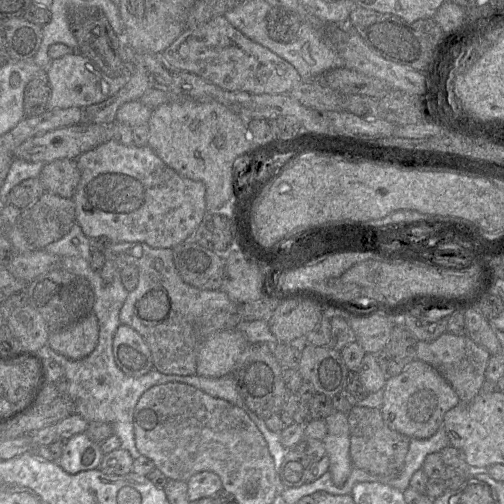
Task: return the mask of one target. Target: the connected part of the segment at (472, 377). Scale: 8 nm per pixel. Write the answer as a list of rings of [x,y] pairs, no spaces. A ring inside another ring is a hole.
[[[449,332],[432,342],[418,341],[416,344],[417,359],[435,368],[451,385],[461,402],[470,402],[481,392],[490,356],[484,347],[469,336],[457,336]]]

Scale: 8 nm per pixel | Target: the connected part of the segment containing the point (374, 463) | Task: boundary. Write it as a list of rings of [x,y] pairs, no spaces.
[[[353,407],[347,413],[350,429],[350,458],[354,468],[377,476],[397,476],[405,465],[410,439],[389,428],[382,417],[381,409]]]

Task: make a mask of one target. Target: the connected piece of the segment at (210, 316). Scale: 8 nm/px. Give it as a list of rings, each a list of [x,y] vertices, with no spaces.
[[[97,238],[90,240],[93,241],[93,249],[101,250],[104,253],[106,260],[113,260],[117,262],[120,266],[120,269],[121,265],[135,265],[139,270],[138,285],[134,290],[128,293],[128,296],[120,311],[120,322],[121,324],[126,324],[132,327],[144,338],[152,354],[154,369],[167,375],[180,375],[180,376],[196,375],[197,354],[201,343],[205,341],[209,336],[219,331],[237,328],[237,325],[241,321],[241,317],[239,315],[239,304],[233,301],[222,290],[199,289],[184,282],[176,269],[172,248],[152,248],[149,245],[140,242],[111,242],[109,239],[105,238]]]

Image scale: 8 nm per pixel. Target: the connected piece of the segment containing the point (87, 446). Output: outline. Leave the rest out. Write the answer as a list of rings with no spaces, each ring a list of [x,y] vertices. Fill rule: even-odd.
[[[84,433],[76,434],[65,442],[65,447],[58,461],[67,473],[97,469],[104,457],[100,444],[93,442]]]

